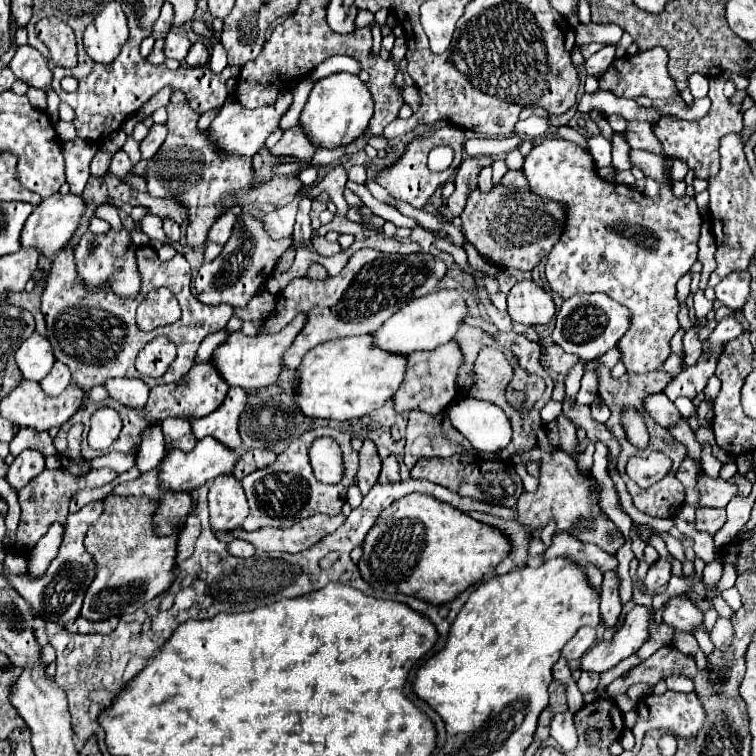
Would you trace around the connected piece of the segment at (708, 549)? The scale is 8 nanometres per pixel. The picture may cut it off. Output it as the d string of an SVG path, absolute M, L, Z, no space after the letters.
M692 531L690 537L694 539L696 557L702 559L704 563L714 561L714 539L708 533L700 533L700 531Z

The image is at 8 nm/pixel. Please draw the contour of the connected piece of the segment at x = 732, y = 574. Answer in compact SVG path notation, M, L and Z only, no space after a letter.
M724 565L724 573L718 581L718 589L720 591L730 589L730 587L734 587L734 581L736 581L736 569L732 569L732 565Z

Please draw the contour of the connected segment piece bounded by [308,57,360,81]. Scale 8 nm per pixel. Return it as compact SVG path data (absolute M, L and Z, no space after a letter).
M330 57L326 63L318 65L318 69L314 69L308 77L312 81L318 81L322 77L328 77L332 73L340 73L340 71L346 71L346 73L358 73L360 71L360 63L352 61L350 57Z

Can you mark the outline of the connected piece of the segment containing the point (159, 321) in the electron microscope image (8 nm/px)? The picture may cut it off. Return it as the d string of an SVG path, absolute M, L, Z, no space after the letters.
M165 288L154 289L144 297L136 313L136 325L140 329L155 329L178 321L181 311L173 293Z

